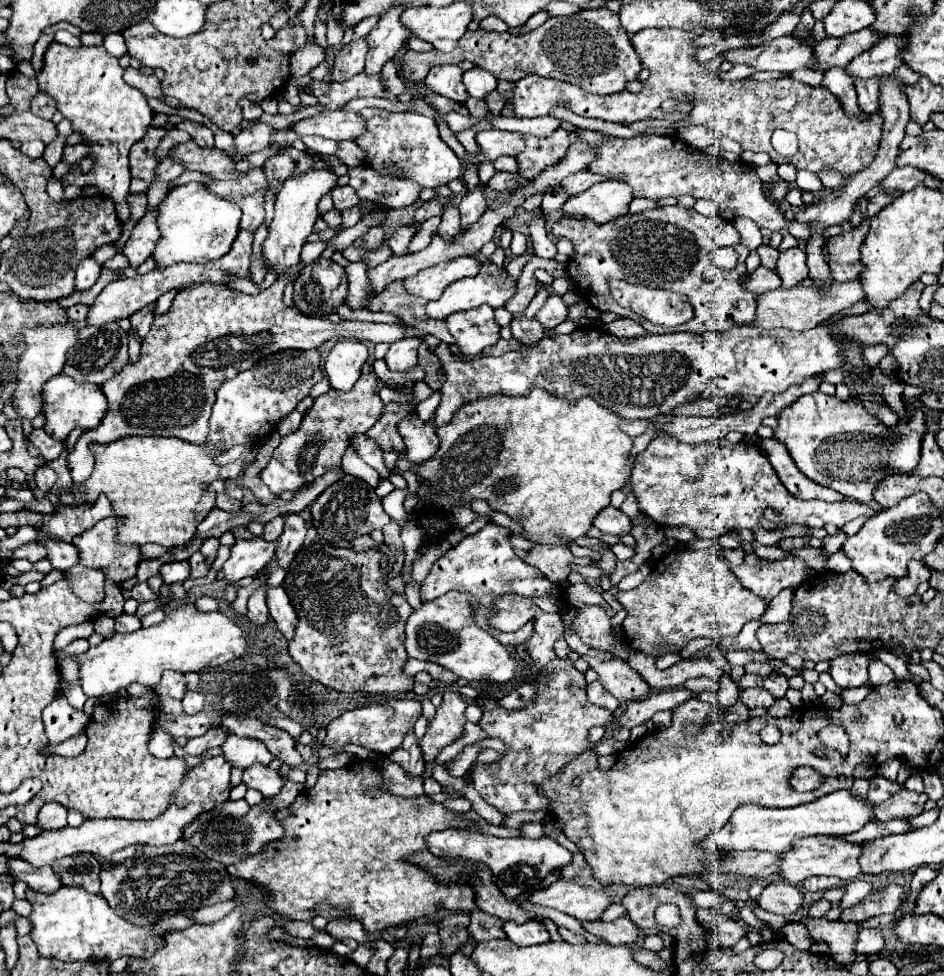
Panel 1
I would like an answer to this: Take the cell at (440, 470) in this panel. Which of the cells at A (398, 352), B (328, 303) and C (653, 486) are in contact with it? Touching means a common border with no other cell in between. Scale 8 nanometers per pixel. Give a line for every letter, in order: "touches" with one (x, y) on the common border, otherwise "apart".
A: apart
B: apart
C: touches (631, 469)

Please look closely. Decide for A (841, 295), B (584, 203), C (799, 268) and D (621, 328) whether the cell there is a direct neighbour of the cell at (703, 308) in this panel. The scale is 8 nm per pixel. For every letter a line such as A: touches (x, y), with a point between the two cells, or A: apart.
A: touches (755, 309)
B: touches (593, 220)
C: apart
D: touches (644, 327)

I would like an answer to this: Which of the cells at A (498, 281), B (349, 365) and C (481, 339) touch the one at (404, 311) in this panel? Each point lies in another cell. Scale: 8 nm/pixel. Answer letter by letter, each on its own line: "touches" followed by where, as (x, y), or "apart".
A: touches (430, 317)
B: apart
C: touches (449, 332)

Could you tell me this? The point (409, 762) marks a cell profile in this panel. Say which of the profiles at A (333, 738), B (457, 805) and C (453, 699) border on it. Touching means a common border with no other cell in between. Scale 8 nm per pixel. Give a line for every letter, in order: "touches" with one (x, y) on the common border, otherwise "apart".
A: touches (401, 742)
B: apart
C: touches (421, 751)

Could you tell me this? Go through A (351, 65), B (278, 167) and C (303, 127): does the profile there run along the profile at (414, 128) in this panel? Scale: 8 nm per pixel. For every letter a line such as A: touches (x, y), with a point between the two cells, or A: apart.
A: apart
B: apart
C: touches (364, 126)

